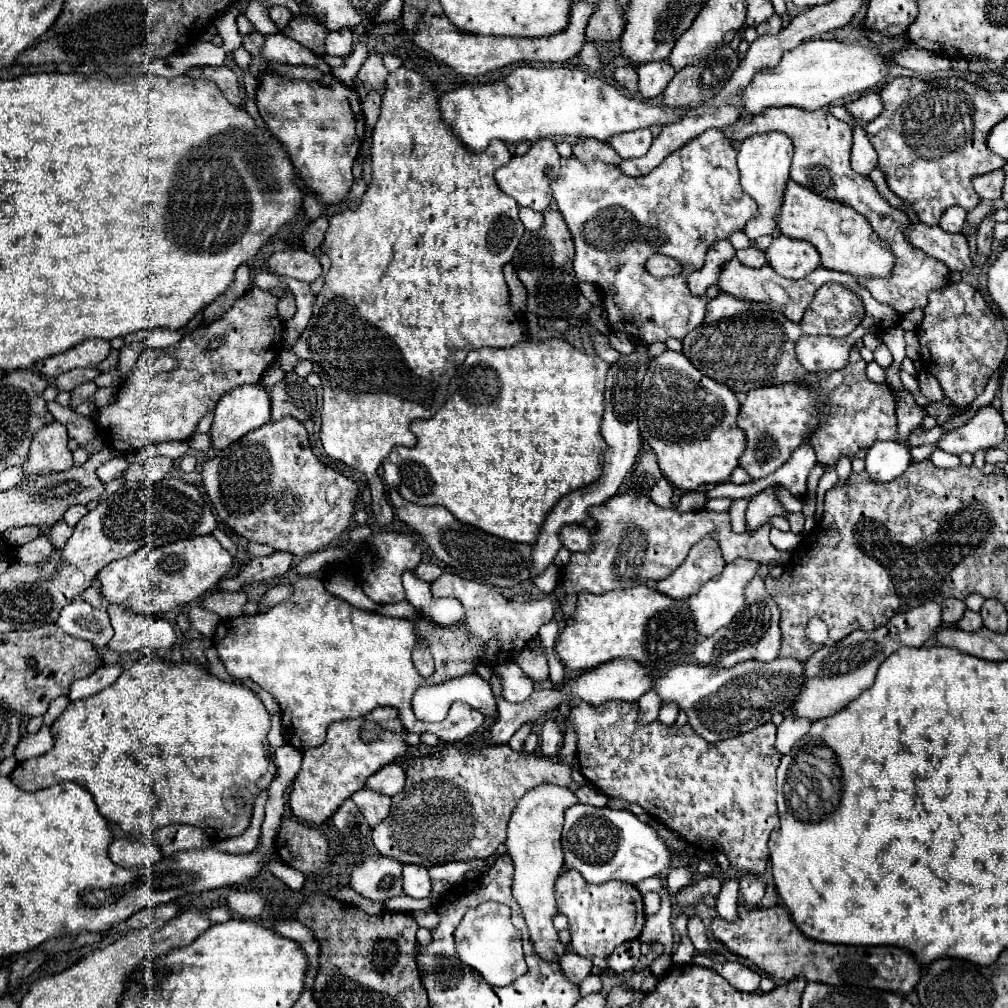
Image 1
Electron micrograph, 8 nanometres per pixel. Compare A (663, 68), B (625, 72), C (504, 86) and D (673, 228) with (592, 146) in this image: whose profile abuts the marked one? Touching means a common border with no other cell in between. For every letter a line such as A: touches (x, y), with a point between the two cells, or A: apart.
A: apart
B: apart
C: touches (594, 138)
D: touches (594, 160)

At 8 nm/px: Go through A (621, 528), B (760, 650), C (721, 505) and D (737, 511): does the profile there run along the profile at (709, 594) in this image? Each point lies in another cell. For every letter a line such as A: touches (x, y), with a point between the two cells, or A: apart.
A: touches (745, 558)
B: touches (735, 614)
C: apart
D: apart

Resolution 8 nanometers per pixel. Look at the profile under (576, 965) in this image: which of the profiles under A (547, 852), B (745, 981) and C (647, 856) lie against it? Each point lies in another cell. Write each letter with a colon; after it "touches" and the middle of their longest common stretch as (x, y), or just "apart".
A: touches (563, 954)
B: apart
C: apart

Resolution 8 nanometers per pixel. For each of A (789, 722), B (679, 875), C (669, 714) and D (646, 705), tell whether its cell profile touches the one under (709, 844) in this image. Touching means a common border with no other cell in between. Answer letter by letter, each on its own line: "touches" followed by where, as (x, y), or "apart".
A: touches (774, 743)
B: apart
C: touches (663, 724)
D: touches (636, 718)

